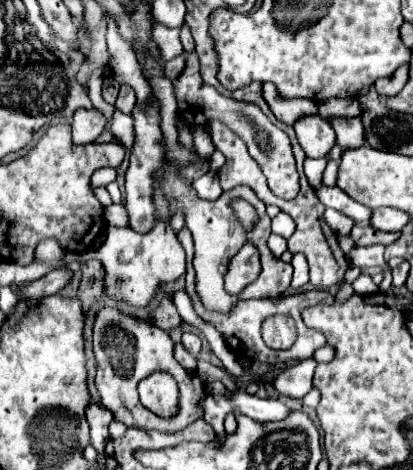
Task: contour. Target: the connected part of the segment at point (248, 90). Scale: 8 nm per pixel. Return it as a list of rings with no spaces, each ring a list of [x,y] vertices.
[[[252,82],[250,86],[244,86],[240,90],[224,90],[224,96],[230,96],[230,98],[236,98],[236,100],[246,100],[246,102],[256,102],[264,112],[268,112],[268,104],[264,102],[262,98],[262,84],[260,82]]]

